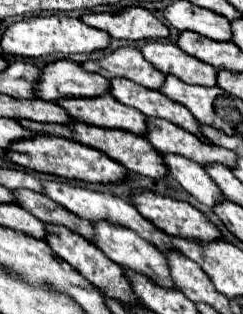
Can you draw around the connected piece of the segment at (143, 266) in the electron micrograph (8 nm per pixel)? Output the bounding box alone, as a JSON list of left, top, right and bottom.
[94,222,174,288]

